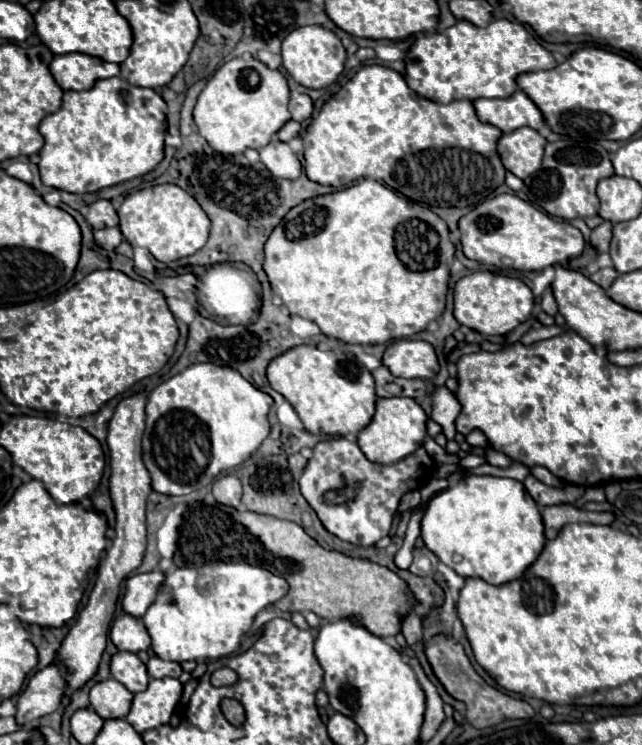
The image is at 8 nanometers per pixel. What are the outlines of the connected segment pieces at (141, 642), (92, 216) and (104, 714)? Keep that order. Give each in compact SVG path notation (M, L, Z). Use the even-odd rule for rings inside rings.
M121 614L119 618L115 618L111 626L111 640L117 646L117 650L127 652L141 652L151 646L151 638L143 620L129 614Z
M109 200L93 202L89 206L89 214L85 218L93 228L107 228L107 226L117 226L119 224L117 212L115 212L115 208Z
M109 678L103 682L97 682L91 688L91 708L105 720L109 718L125 718L129 708L131 708L131 700L133 694L117 680Z

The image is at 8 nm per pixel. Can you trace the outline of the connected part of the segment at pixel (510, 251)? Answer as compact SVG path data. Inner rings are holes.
M499 194L477 204L459 220L459 232L463 254L469 260L497 268L541 270L553 264L567 264L567 260L579 256L585 246L585 240L575 226L543 214L515 194Z

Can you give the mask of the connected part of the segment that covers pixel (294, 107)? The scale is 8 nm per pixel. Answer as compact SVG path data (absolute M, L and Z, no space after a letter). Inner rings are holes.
M293 94L289 100L289 112L293 120L303 122L313 114L313 100L307 94Z

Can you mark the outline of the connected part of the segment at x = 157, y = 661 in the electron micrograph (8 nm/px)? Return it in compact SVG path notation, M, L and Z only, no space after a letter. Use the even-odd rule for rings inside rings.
M151 656L149 662L147 662L147 672L149 672L151 678L165 678L165 676L179 678L183 670L177 662L165 662L159 656Z

